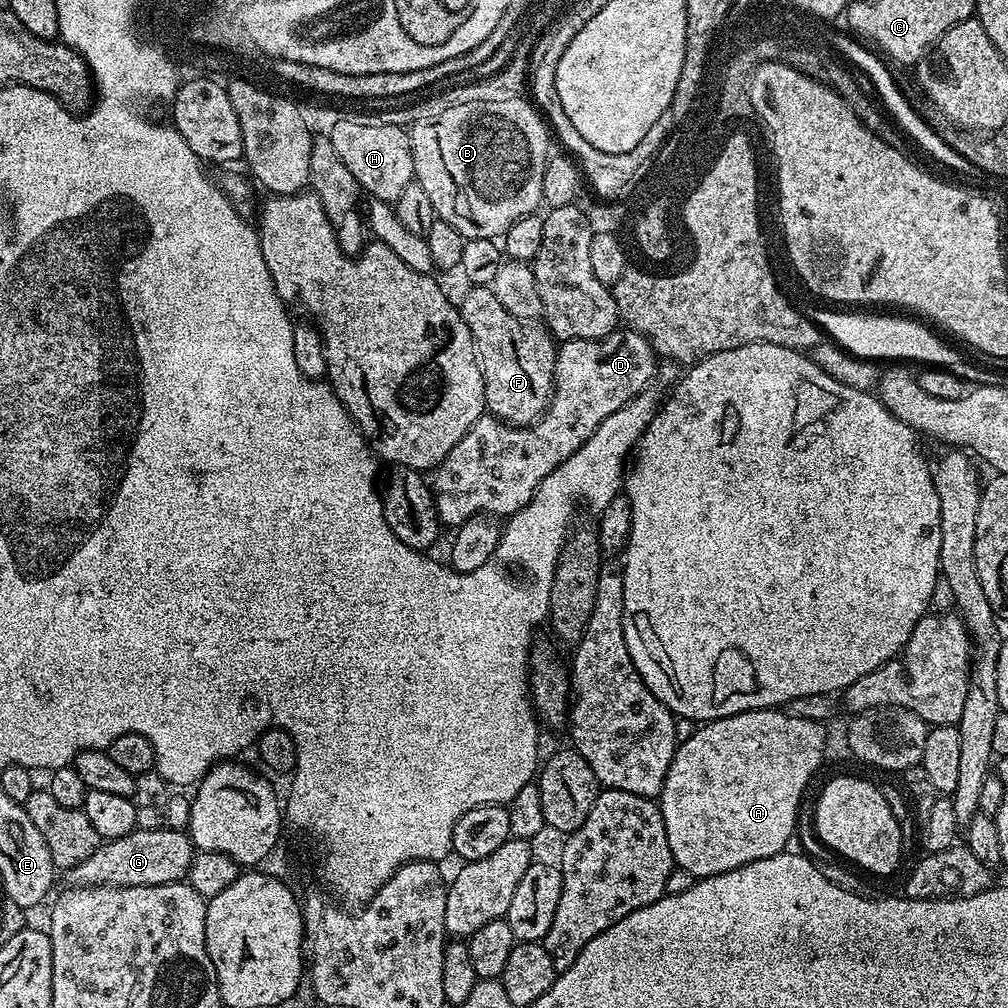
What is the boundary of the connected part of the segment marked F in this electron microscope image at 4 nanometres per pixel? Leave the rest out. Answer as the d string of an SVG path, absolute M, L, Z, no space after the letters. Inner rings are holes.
M472 286L467 290L469 292L458 300L458 307L476 344L480 369L484 371L484 402L487 411L506 424L531 426L548 411L552 402L557 341L539 323L514 318L514 314L506 310L506 306L498 302L498 298L494 298L491 287Z

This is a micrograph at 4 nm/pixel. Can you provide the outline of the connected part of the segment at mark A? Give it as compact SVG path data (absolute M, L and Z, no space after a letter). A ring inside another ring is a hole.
M755 708L752 712L701 723L690 738L680 740L658 797L673 865L703 878L785 851L796 828L796 811L804 787L824 760L824 730L824 724L794 718L783 710Z

